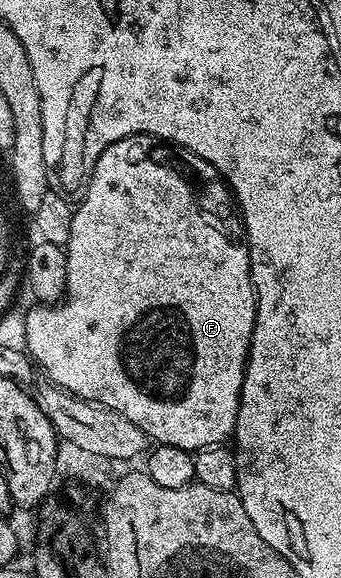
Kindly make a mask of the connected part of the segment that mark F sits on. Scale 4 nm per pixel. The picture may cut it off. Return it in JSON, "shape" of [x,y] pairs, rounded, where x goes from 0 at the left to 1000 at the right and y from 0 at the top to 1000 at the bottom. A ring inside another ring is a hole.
{"shape":[[[393,230],[384,237],[334,244],[282,275],[276,292],[261,299],[252,336],[229,348],[205,379],[205,405],[188,427],[199,455],[194,510],[155,528],[103,526],[103,535],[76,548],[73,609],[120,644],[123,638],[135,644],[132,657],[144,664],[170,666],[243,694],[273,694],[279,701],[340,711],[364,718],[364,725],[387,725],[387,732],[399,732],[443,765],[560,780],[645,770],[683,758],[721,647],[721,619],[733,614],[733,588],[757,552],[757,524],[745,517],[745,491],[733,481],[721,391],[663,315],[630,310],[636,306],[633,289],[598,275],[569,265],[525,261],[507,249],[434,230]]]}

